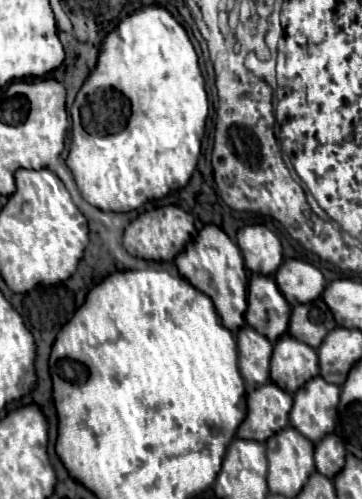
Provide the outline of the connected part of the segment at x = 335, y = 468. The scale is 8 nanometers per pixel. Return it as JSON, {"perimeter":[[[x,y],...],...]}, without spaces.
{"perimeter":[[[336,434],[326,436],[314,450],[314,464],[320,474],[326,478],[334,478],[342,472],[346,464],[346,448],[342,448],[342,440]]]}

